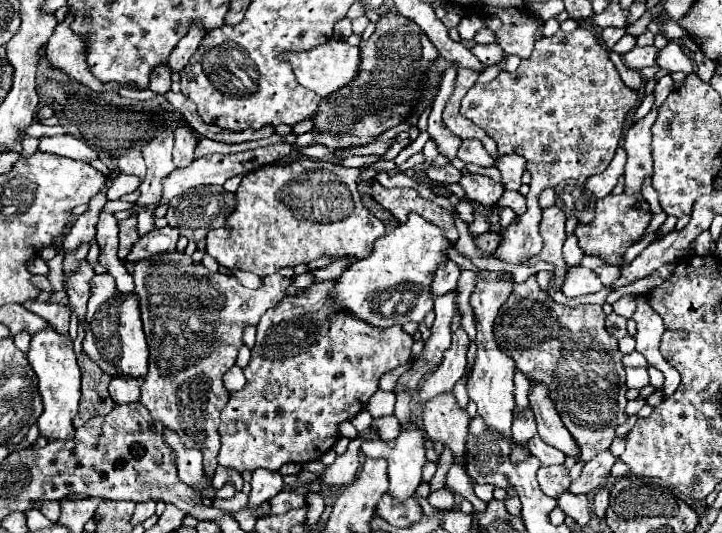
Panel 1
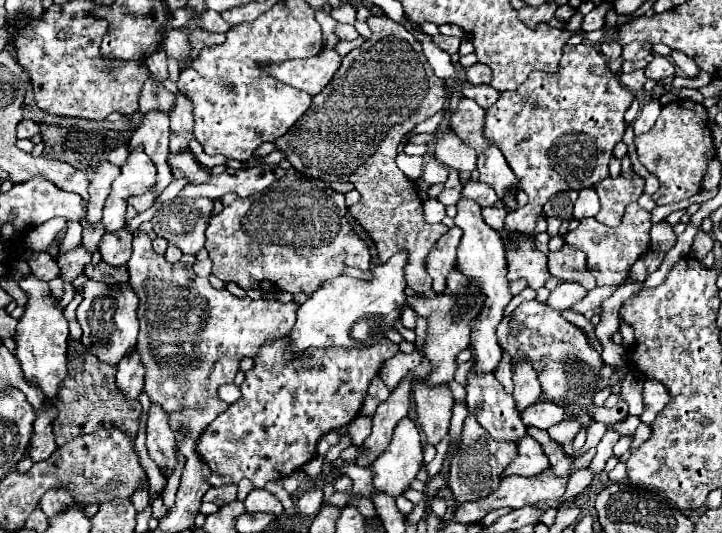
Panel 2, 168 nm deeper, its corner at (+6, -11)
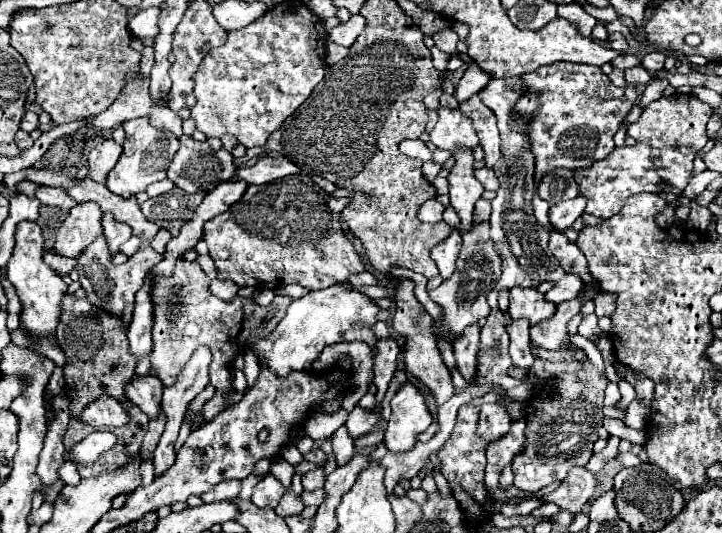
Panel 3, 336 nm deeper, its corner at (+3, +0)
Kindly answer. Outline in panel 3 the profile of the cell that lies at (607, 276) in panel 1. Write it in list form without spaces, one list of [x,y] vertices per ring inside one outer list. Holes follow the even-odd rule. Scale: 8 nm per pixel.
[[[550,231],[550,251],[552,255],[558,259],[560,267],[566,271],[566,273],[576,273],[580,275],[580,279],[584,283],[590,283],[594,281],[590,271],[588,271],[588,261],[584,257],[584,253],[578,249],[576,243],[568,241],[562,233],[558,231]]]

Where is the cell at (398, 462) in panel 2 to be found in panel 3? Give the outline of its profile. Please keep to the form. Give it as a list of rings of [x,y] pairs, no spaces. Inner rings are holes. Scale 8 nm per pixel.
[[[404,383],[390,405],[392,415],[384,433],[384,445],[390,453],[406,453],[418,443],[418,435],[432,423],[432,415],[422,393],[412,383]]]

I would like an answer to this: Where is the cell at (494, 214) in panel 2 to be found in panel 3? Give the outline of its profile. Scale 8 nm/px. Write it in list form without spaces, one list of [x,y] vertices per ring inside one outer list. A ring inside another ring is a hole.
[[[480,199],[476,209],[474,209],[474,221],[482,223],[482,221],[488,221],[488,219],[490,219],[490,201]]]

